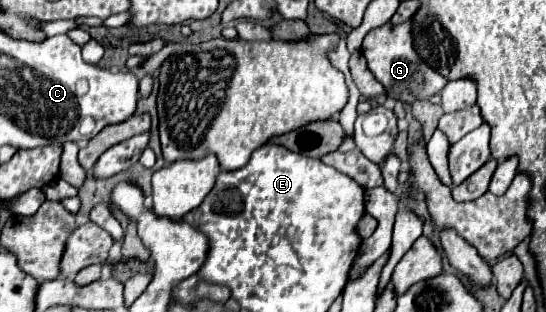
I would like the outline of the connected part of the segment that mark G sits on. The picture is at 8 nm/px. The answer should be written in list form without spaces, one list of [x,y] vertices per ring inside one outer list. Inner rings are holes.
[[[404,21],[400,25],[386,23],[370,31],[364,37],[360,51],[366,57],[368,69],[372,71],[376,81],[380,81],[386,87],[386,95],[394,101],[402,101],[402,103],[414,103],[416,99],[428,101],[432,95],[440,93],[448,83],[448,79],[444,79],[436,69],[428,67],[428,63],[420,59],[412,39],[412,21]]]

